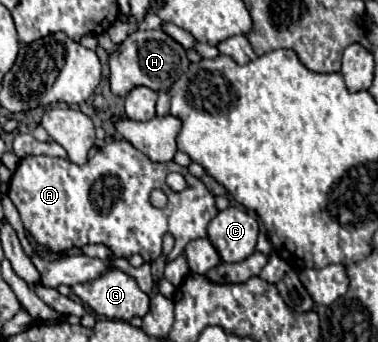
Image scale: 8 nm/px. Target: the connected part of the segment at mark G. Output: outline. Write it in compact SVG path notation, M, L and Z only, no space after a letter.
M109 269L103 277L83 283L83 285L71 285L71 291L85 303L89 305L97 315L105 315L109 319L121 319L129 321L133 317L145 317L149 311L149 295L145 295L137 281L129 275L125 275L119 269Z

